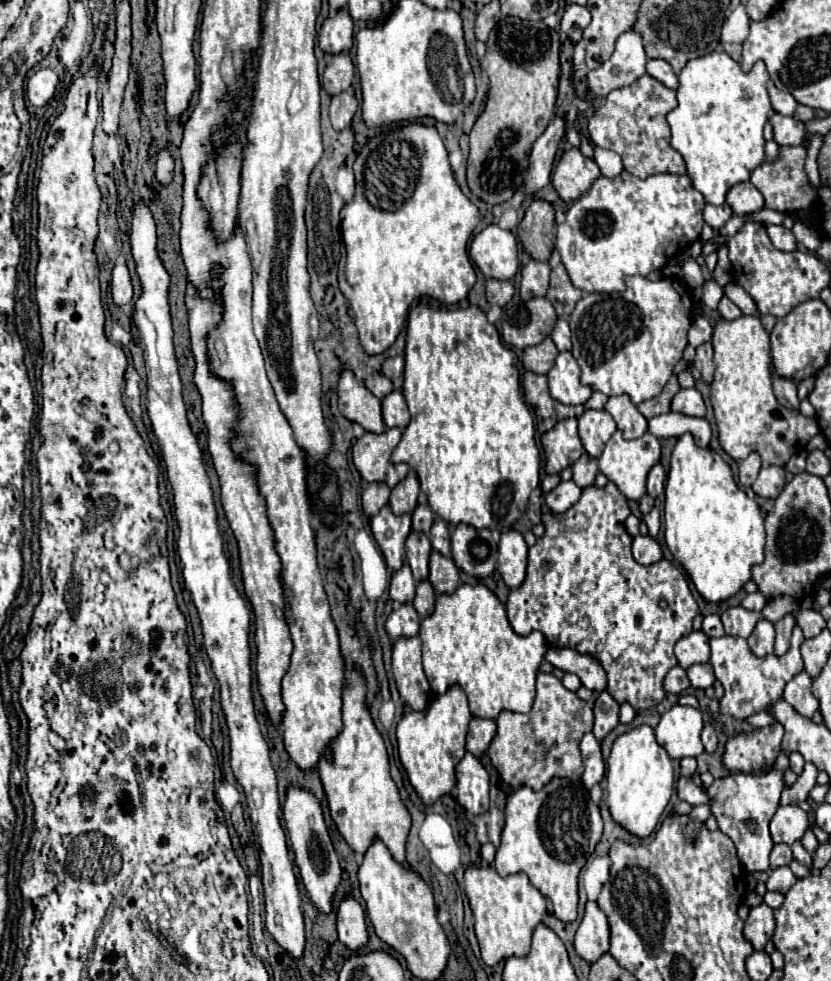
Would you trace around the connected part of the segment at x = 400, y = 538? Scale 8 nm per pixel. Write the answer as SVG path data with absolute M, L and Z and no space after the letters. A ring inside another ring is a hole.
M384 506L376 516L370 518L370 530L380 546L384 560L390 570L400 570L404 564L404 542L410 534L410 514L396 516L390 506Z

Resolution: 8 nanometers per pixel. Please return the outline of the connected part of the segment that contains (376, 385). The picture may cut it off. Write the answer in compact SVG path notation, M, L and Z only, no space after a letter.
M374 372L372 376L366 378L366 388L376 396L376 398L384 398L386 394L392 392L392 382L390 378L386 378L382 372Z

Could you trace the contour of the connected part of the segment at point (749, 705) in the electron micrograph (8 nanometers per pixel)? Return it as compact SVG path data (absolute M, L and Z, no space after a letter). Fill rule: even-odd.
M794 626L792 630L792 646L790 650L778 658L774 654L766 658L756 658L744 638L734 638L734 636L720 636L720 638L710 638L710 664L714 668L716 678L724 686L724 696L720 700L720 712L734 716L738 720L744 720L756 712L768 710L778 698L782 698L782 690L788 680L792 680L802 668L802 656L800 656L800 644L804 642L800 626Z

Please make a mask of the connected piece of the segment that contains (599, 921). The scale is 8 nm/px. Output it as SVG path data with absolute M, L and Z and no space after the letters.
M588 902L582 924L578 926L574 938L576 954L588 964L592 964L608 952L608 946L610 946L610 928L606 914L598 908L596 902Z

